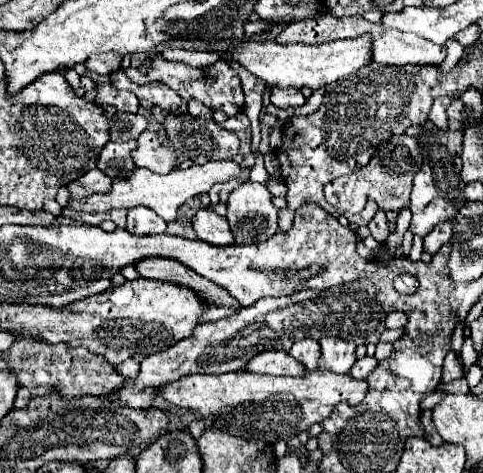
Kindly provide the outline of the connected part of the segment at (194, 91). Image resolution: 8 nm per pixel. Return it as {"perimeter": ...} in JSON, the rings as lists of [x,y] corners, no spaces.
{"perimeter":[[[152,54],[152,66],[146,74],[142,74],[137,68],[128,67],[124,70],[126,76],[134,84],[150,84],[150,82],[162,82],[168,88],[172,88],[182,100],[198,100],[204,106],[212,110],[224,110],[228,116],[236,116],[244,108],[244,92],[242,92],[241,80],[238,73],[225,61],[218,60],[204,69],[189,66],[183,62],[166,61],[160,54]]]}

